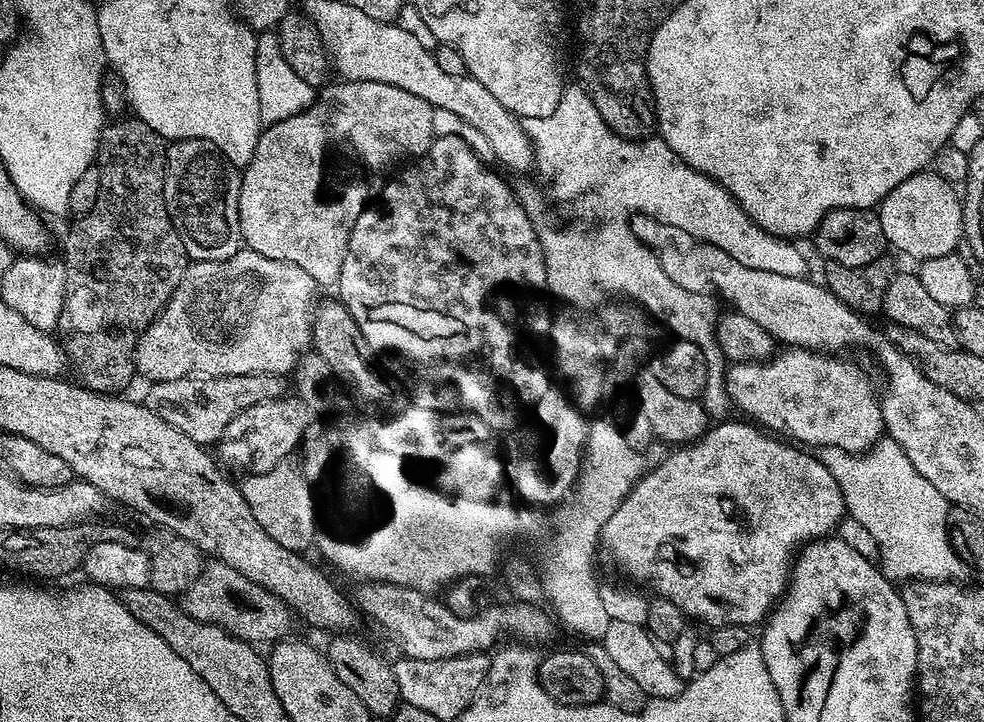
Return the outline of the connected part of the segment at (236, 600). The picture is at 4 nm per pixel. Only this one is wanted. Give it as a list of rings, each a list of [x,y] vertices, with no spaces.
[[[209,559],[201,568],[198,578],[190,582],[190,586],[179,597],[178,603],[190,618],[198,618],[198,622],[213,624],[225,628],[240,640],[253,646],[260,644],[275,645],[289,635],[294,621],[294,613],[282,598],[270,594],[258,582],[246,578],[246,574],[238,574],[226,562]]]

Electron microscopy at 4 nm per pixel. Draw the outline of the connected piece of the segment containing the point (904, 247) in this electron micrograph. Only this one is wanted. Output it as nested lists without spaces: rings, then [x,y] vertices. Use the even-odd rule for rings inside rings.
[[[925,170],[906,178],[902,186],[894,186],[888,197],[878,205],[878,215],[882,222],[882,234],[886,234],[889,245],[908,256],[913,256],[916,262],[930,258],[942,258],[953,255],[956,248],[962,244],[964,236],[964,205],[961,193],[956,192],[957,185],[951,180],[942,178],[934,170]]]

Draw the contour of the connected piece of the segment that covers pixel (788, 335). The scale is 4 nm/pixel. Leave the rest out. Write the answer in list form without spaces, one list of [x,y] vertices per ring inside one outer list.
[[[636,214],[631,217],[632,232],[641,245],[651,249],[664,272],[681,288],[690,292],[712,294],[721,301],[729,300],[735,311],[758,322],[764,330],[784,346],[811,348],[814,352],[840,354],[843,348],[868,344],[872,328],[867,319],[854,308],[847,308],[823,283],[805,277],[787,277],[765,270],[742,266],[730,255],[702,242],[676,226],[664,225],[652,216]]]

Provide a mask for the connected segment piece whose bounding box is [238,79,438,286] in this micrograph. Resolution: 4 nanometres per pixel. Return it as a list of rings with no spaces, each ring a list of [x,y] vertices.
[[[341,79],[339,83],[340,84],[335,84],[335,82],[332,82],[319,89],[317,100],[314,101],[314,103],[308,107],[306,111],[294,114],[294,118],[286,118],[282,122],[274,122],[273,124],[267,125],[267,127],[265,127],[260,133],[260,137],[258,138],[258,146],[254,146],[254,158],[250,158],[248,165],[242,169],[242,175],[240,178],[238,214],[240,215],[240,234],[243,243],[266,258],[274,258],[275,260],[281,260],[282,262],[290,262],[294,266],[302,266],[302,270],[306,270],[306,274],[310,274],[310,278],[314,278],[314,282],[317,286],[324,286],[324,284],[332,284],[332,286],[339,285],[340,275],[342,274],[342,258],[346,254],[346,246],[350,242],[350,230],[354,230],[354,222],[358,222],[358,218],[362,213],[364,213],[365,208],[367,208],[369,204],[373,203],[374,197],[377,193],[379,193],[380,189],[384,187],[390,176],[388,171],[390,171],[395,164],[401,163],[400,165],[403,165],[405,162],[411,162],[427,154],[433,140],[435,140],[438,135],[438,129],[436,129],[436,116],[438,116],[438,112],[437,109],[432,107],[430,102],[426,102],[426,98],[418,98],[418,94],[410,94],[410,90],[402,90],[398,86],[390,86],[386,82],[378,82],[377,80],[374,82],[358,82],[357,80]]]

